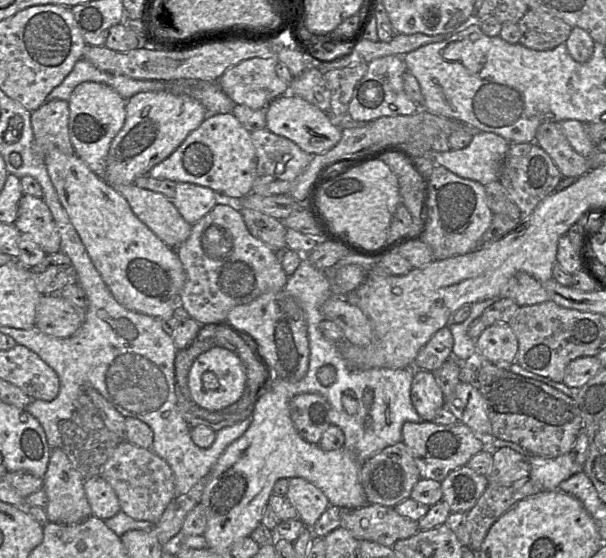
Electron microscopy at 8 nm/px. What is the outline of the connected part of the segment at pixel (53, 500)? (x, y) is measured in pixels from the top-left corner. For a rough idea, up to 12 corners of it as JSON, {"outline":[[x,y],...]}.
{"outline":[[63,449],[43,478],[50,522],[92,515],[83,483]]}

